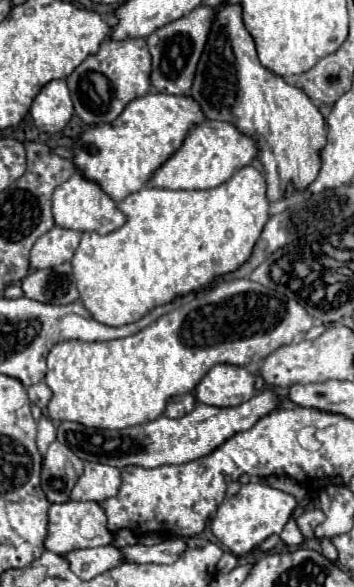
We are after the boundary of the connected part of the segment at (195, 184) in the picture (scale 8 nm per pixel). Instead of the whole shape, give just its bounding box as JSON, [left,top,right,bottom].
[147,121,257,189]

